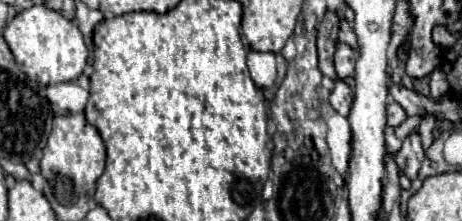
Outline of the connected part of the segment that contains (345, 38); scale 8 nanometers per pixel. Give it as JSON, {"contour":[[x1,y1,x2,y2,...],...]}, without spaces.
{"contour":[[341,20,339,42,343,42,343,44,349,44,353,50,359,50,359,44,357,44,357,36,355,36,355,32,353,32,353,28,349,26,349,22,347,22,347,20]]}

